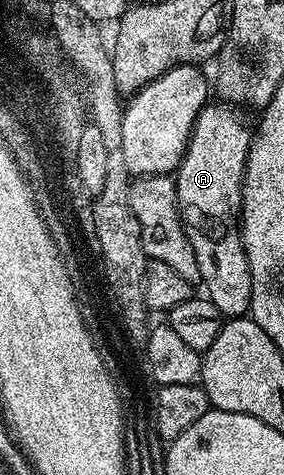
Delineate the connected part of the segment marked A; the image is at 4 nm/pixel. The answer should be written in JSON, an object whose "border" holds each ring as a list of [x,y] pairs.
{"border":[[[221,99],[213,103],[207,103],[200,111],[200,115],[194,124],[194,130],[190,133],[190,142],[186,144],[186,154],[178,164],[176,170],[176,180],[178,183],[178,213],[182,217],[182,223],[186,226],[186,234],[192,243],[192,251],[196,251],[196,267],[200,267],[200,285],[204,287],[205,296],[214,306],[219,309],[223,318],[245,317],[250,311],[250,300],[252,299],[252,271],[248,267],[248,255],[242,246],[242,226],[240,224],[240,214],[242,211],[242,180],[246,174],[246,160],[250,154],[250,142],[252,140],[252,125],[246,122],[246,117],[241,113],[243,110],[237,104],[227,103]]]}

